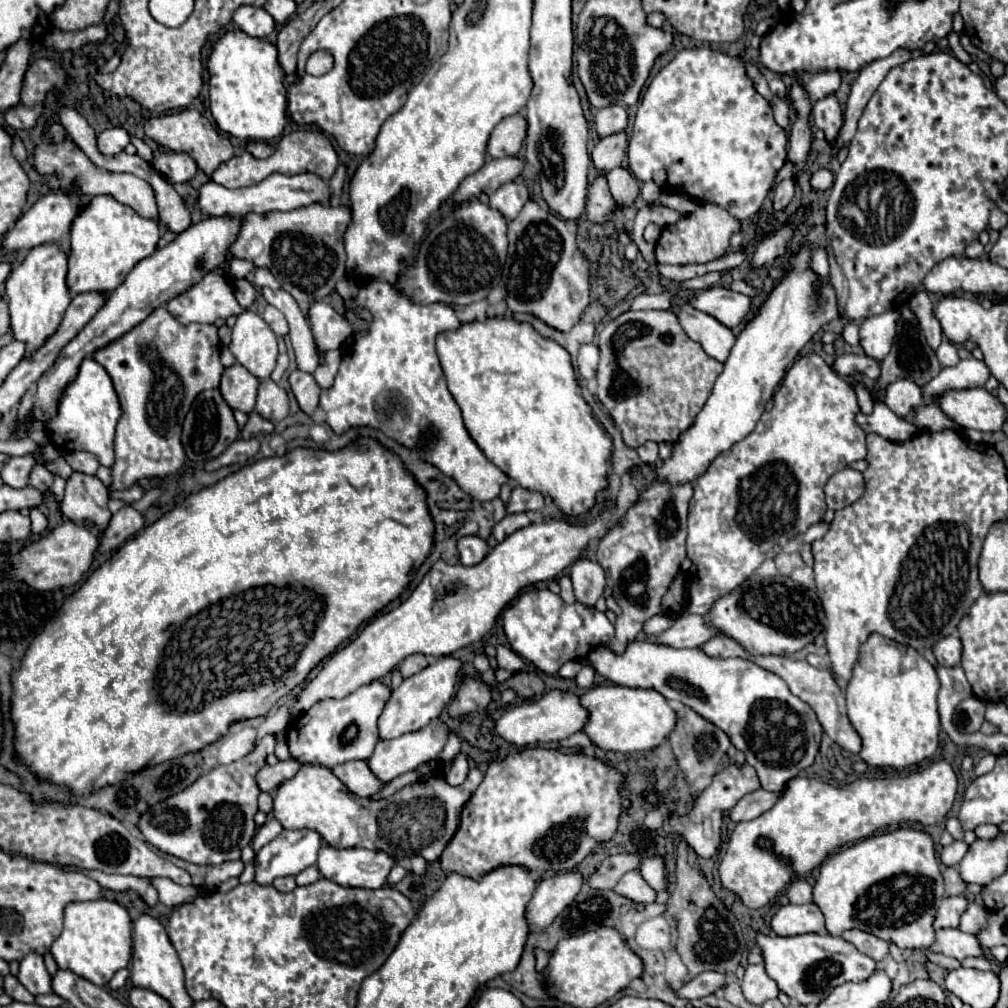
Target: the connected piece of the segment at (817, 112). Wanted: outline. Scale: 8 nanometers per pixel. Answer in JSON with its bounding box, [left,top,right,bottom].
[812,94,842,142]

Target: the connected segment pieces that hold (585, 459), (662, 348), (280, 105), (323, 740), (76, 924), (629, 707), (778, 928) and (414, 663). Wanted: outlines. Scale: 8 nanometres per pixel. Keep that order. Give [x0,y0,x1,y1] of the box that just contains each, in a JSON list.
[[436,316,612,514],[598,310,722,448],[208,30,286,140],[286,680,390,768],[50,900,132,986],[580,686,676,752],[770,904,824,936],[400,654,428,678]]

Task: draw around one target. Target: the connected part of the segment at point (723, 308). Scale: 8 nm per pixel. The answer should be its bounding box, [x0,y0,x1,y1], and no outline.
[688,286,752,328]

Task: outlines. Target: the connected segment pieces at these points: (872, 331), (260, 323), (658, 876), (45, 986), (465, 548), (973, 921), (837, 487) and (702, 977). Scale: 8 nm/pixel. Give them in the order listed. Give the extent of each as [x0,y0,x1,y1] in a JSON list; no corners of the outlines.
[[860,312,898,360],[230,310,278,378],[638,856,664,890],[18,954,50,996],[458,536,488,566],[960,902,990,934],[824,468,866,510],[676,972,726,998]]

